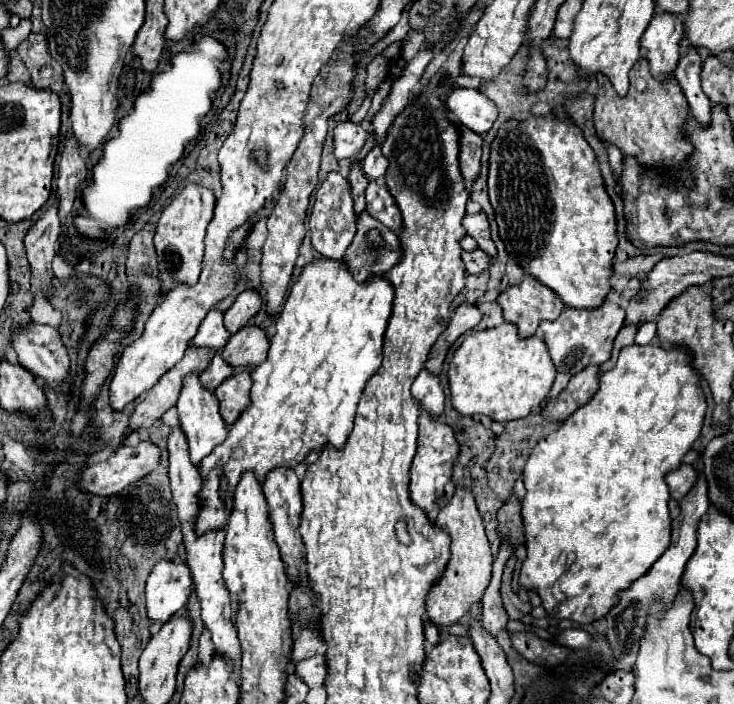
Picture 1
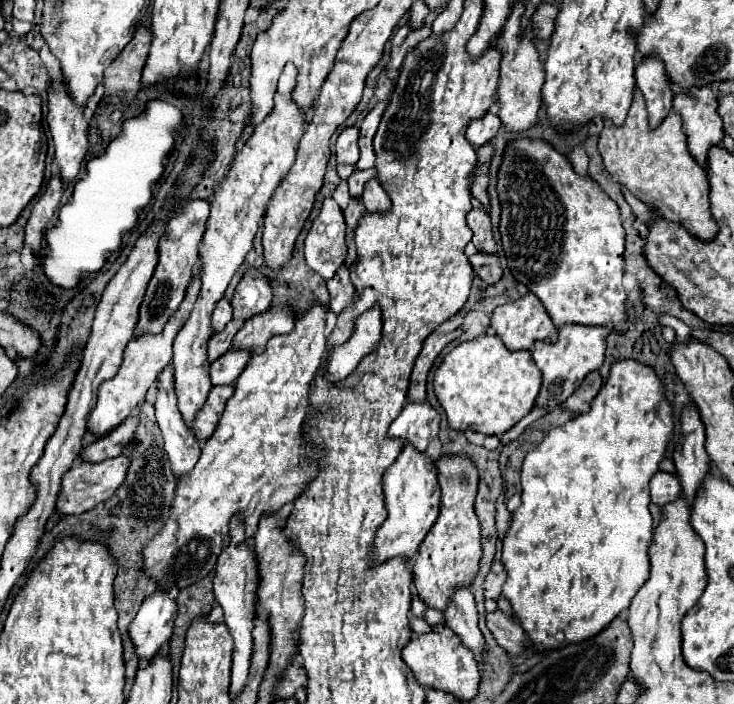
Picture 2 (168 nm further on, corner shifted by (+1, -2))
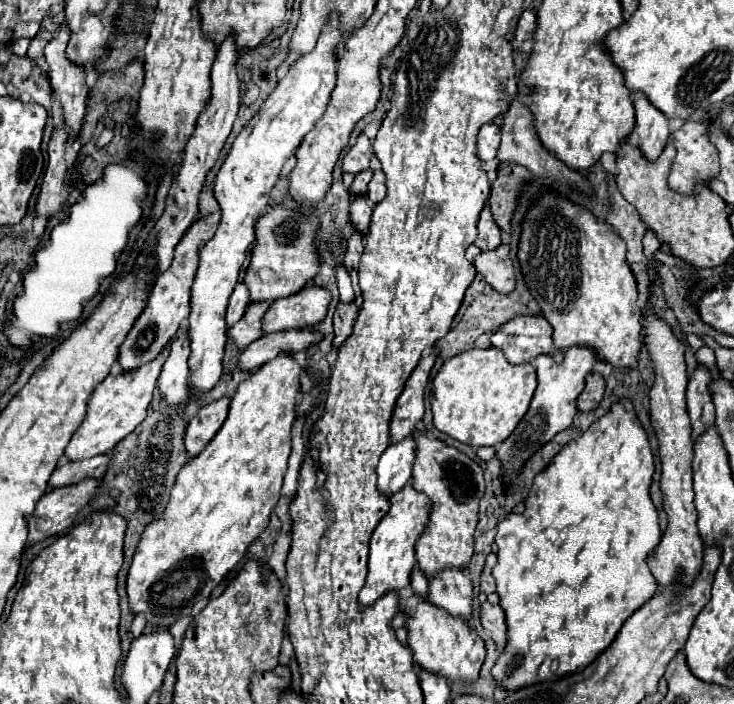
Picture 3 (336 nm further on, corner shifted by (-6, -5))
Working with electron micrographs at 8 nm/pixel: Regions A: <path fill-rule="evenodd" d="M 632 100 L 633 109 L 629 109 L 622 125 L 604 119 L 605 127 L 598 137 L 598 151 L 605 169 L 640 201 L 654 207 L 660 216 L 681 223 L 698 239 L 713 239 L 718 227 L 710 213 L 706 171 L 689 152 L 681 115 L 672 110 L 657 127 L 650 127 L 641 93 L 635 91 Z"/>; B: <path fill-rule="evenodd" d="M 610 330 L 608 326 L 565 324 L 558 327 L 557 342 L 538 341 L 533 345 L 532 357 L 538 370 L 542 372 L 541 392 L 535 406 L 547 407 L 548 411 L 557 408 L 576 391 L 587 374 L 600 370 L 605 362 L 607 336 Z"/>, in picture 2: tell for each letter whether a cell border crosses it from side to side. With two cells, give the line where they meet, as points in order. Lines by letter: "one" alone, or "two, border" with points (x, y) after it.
A: one
B: one

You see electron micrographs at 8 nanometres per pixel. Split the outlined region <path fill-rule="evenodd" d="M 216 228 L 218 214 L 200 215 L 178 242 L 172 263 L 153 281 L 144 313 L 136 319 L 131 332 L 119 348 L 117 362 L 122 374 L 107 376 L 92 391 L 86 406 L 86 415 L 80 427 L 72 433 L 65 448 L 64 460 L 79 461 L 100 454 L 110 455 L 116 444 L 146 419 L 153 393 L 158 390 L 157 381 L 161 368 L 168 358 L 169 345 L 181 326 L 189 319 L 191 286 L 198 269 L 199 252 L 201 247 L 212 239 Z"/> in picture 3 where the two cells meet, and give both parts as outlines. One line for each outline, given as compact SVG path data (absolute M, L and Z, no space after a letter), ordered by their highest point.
M218 214L200 215L178 242L172 263L153 281L144 313L136 319L131 332L119 348L117 362L122 373L138 370L140 366L156 359L164 348L169 347L181 326L188 322L191 286L198 269L199 252L201 247L212 239L216 228L218 228Z
M166 347L156 359L140 366L138 370L128 371L119 376L109 375L96 386L91 398L88 399L86 415L80 427L74 430L65 448L64 460L79 461L100 454L110 455L116 444L124 440L146 419L147 409L152 401L153 393L158 390L157 381L168 353L169 347Z

